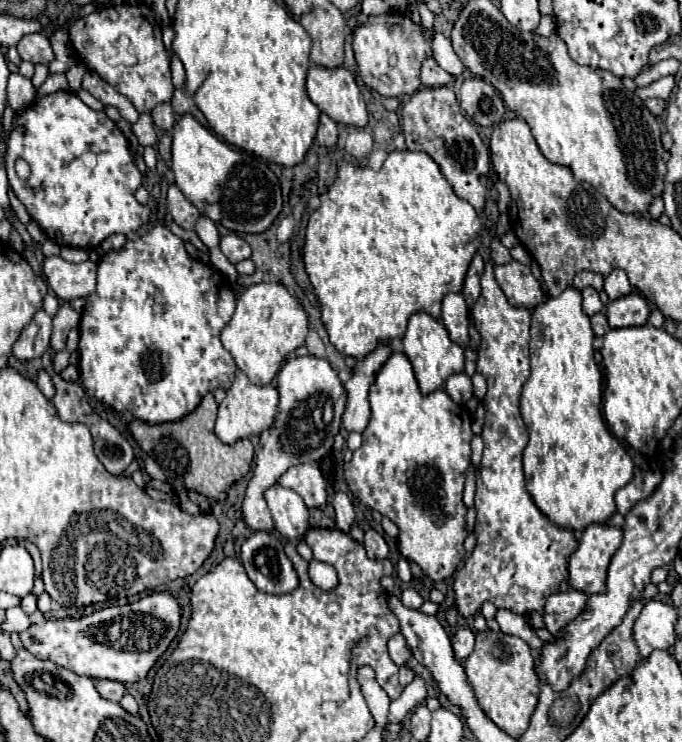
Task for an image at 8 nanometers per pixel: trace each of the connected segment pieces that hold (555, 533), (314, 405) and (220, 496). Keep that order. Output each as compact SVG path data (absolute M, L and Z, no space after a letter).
M495 263L485 265L481 295L471 307L481 335L477 373L487 379L487 421L483 427L485 451L475 493L477 521L473 535L477 545L455 577L455 605L463 617L479 613L485 601L517 615L537 611L543 615L545 599L557 593L567 579L567 563L577 549L577 537L569 529L553 525L533 503L525 489L521 455L527 445L527 427L519 413L521 387L529 379L529 323L531 313L509 305L493 275Z
M305 355L287 361L279 371L277 391L279 415L275 417L275 423L261 433L255 471L243 499L243 521L253 531L273 529L273 519L263 493L271 485L275 485L291 465L317 461L331 451L333 439L341 429L341 417L347 405L347 389L343 387L337 371L329 365L327 359L315 355Z
M207 393L203 401L199 403L199 407L191 415L187 415L183 421L151 425L151 423L143 423L135 419L131 423L131 433L133 433L133 439L139 443L139 447L151 459L157 459L159 467L167 475L167 483L177 493L183 491L185 487L189 491L197 491L205 495L207 499L223 501L227 497L229 487L247 475L253 461L253 447L249 451L247 447L239 451L233 445L221 443L213 433L215 417L217 417L217 403L215 403L215 397Z

